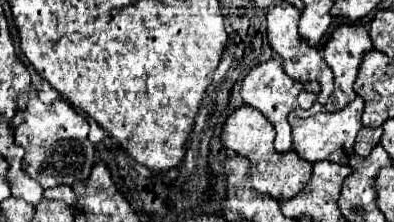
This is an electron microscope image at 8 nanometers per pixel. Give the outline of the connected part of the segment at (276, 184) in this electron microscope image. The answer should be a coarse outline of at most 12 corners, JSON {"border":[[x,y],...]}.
{"border":[[236,108],[222,144],[246,156],[252,188],[292,198],[312,174],[294,150],[276,152],[260,110]]}

